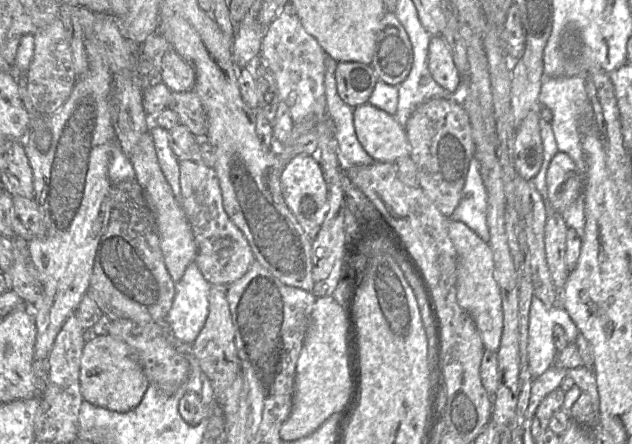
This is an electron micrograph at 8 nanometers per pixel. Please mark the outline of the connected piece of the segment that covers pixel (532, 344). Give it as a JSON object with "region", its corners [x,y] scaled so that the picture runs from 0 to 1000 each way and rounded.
{"region":[[[843,667],[837,703],[834,775],[835,824],[842,845],[842,860],[877,820],[881,788],[875,768],[875,736],[880,730],[889,734],[897,768],[900,773],[908,773],[918,745],[899,709],[897,700],[888,689],[866,694],[854,673]]]}

